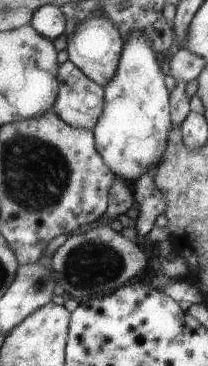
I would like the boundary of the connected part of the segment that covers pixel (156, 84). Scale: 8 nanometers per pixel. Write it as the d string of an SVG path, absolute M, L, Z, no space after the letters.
M132 31L124 41L115 77L105 87L105 109L98 125L93 127L95 143L107 167L114 175L136 182L151 168L157 168L165 153L169 119L169 89L165 87L165 73L151 49L149 39Z

